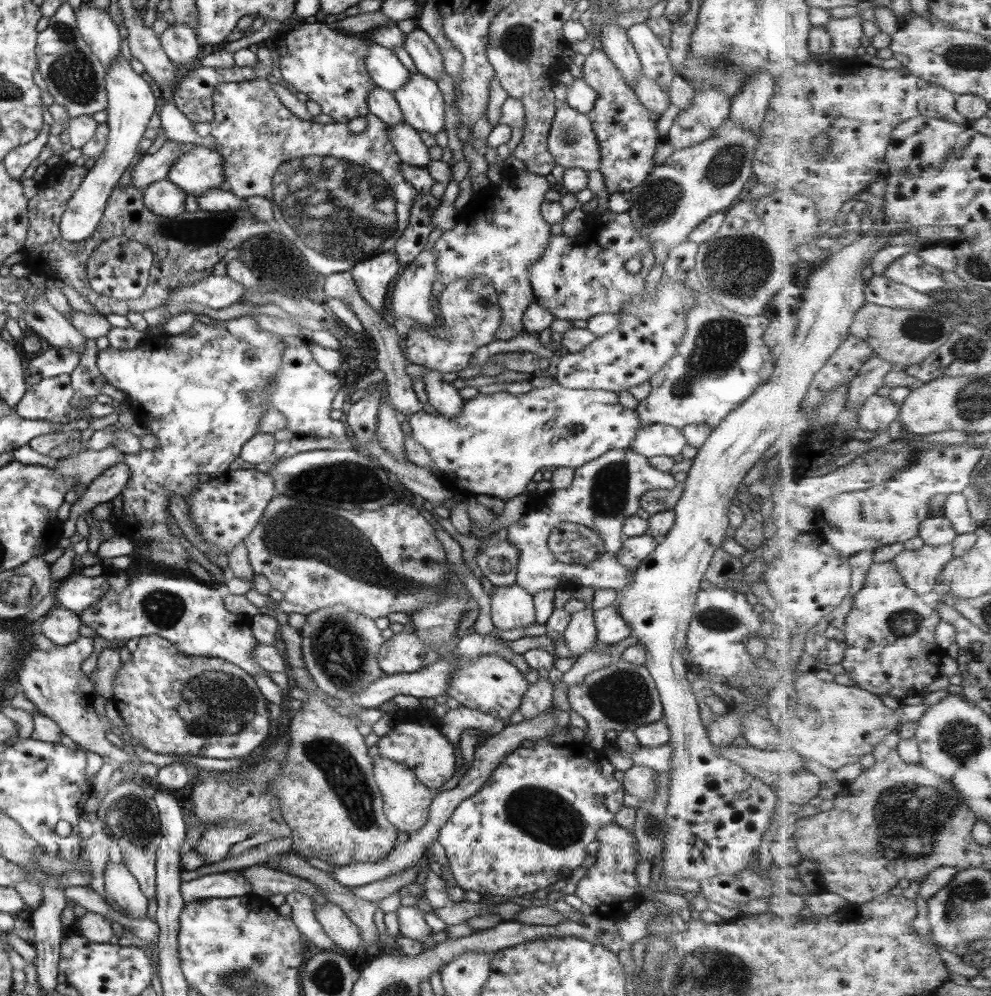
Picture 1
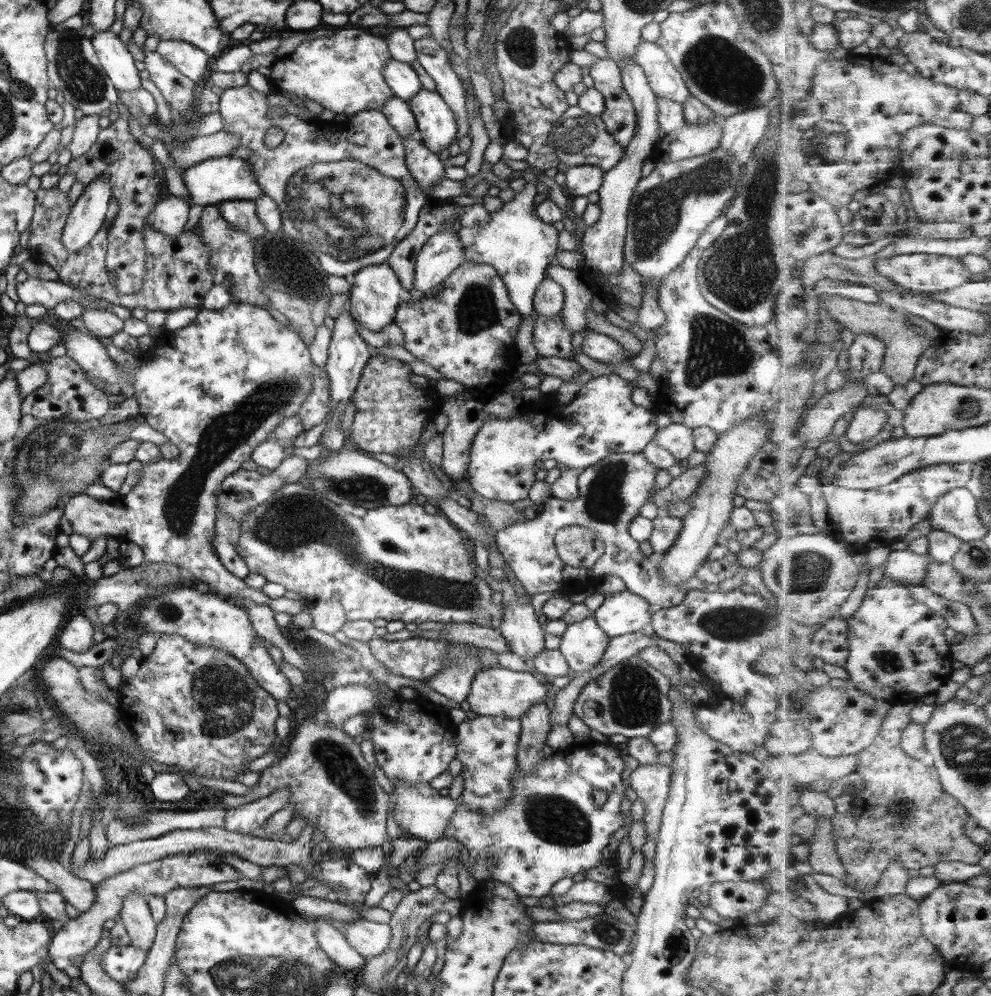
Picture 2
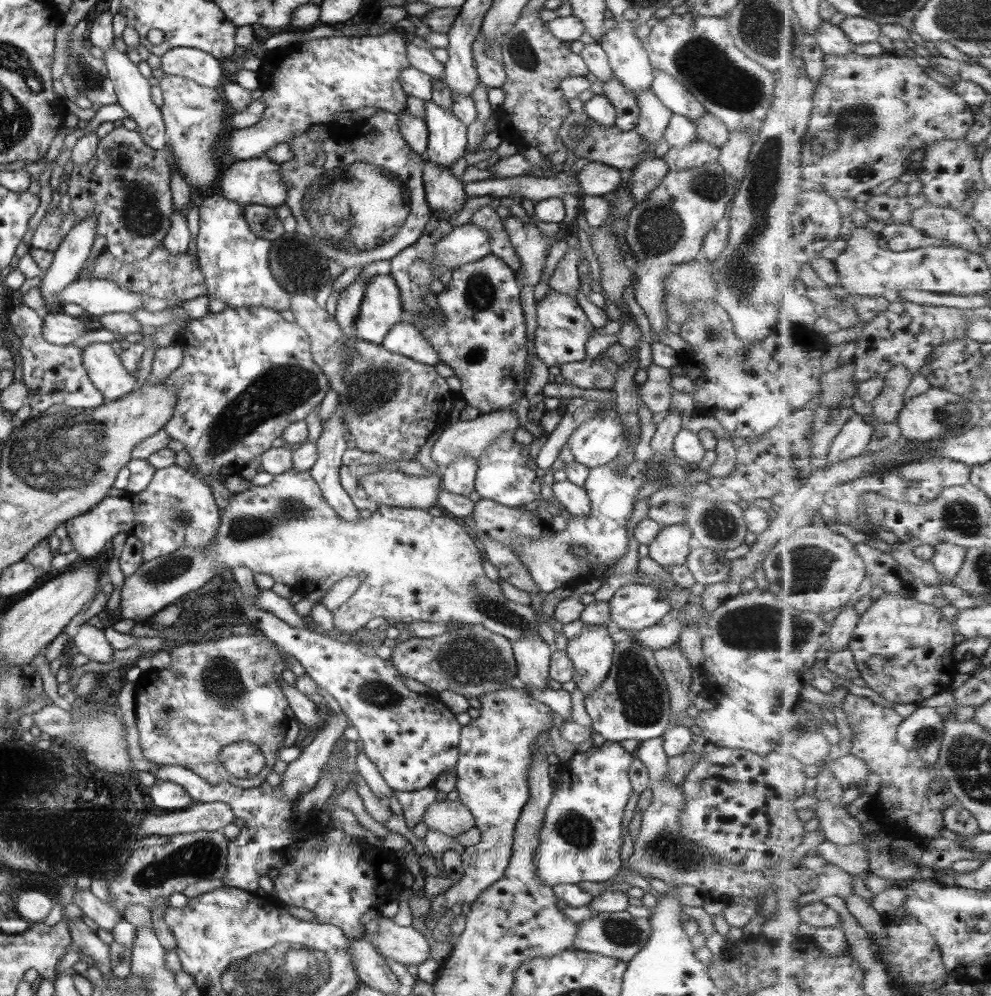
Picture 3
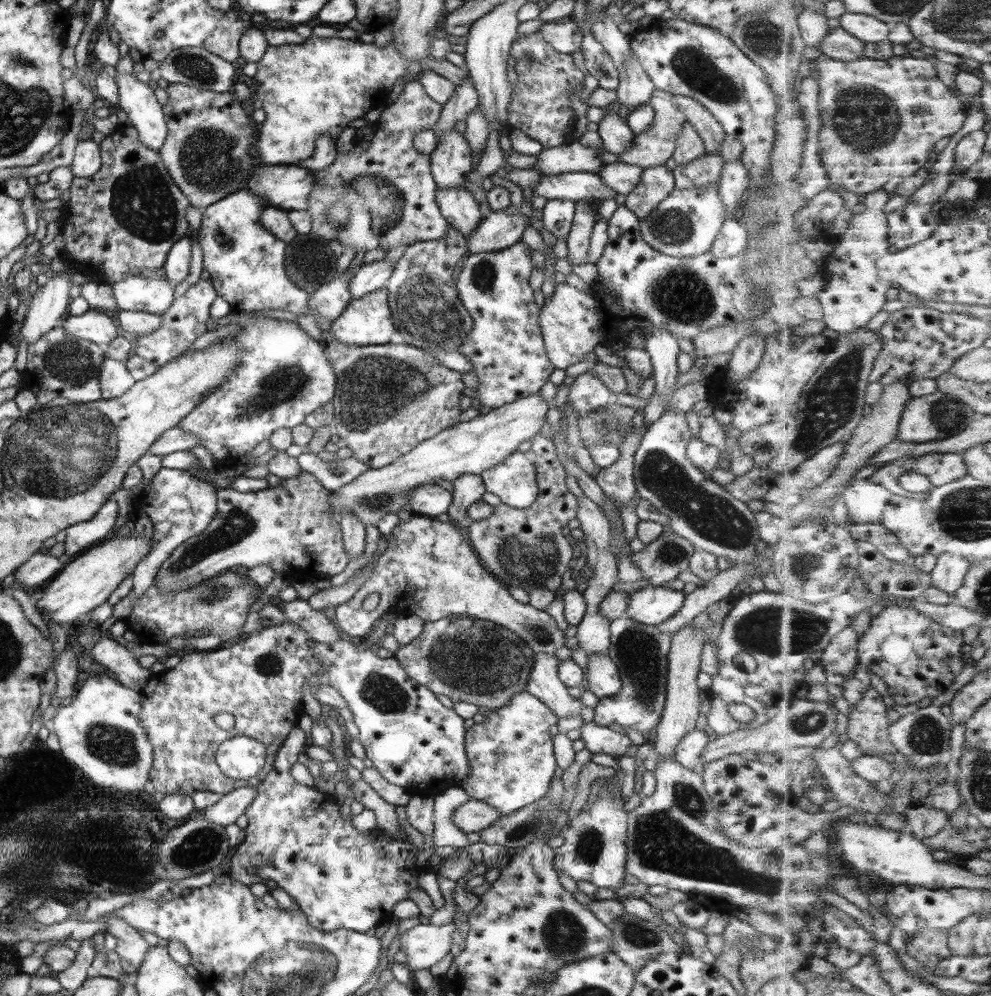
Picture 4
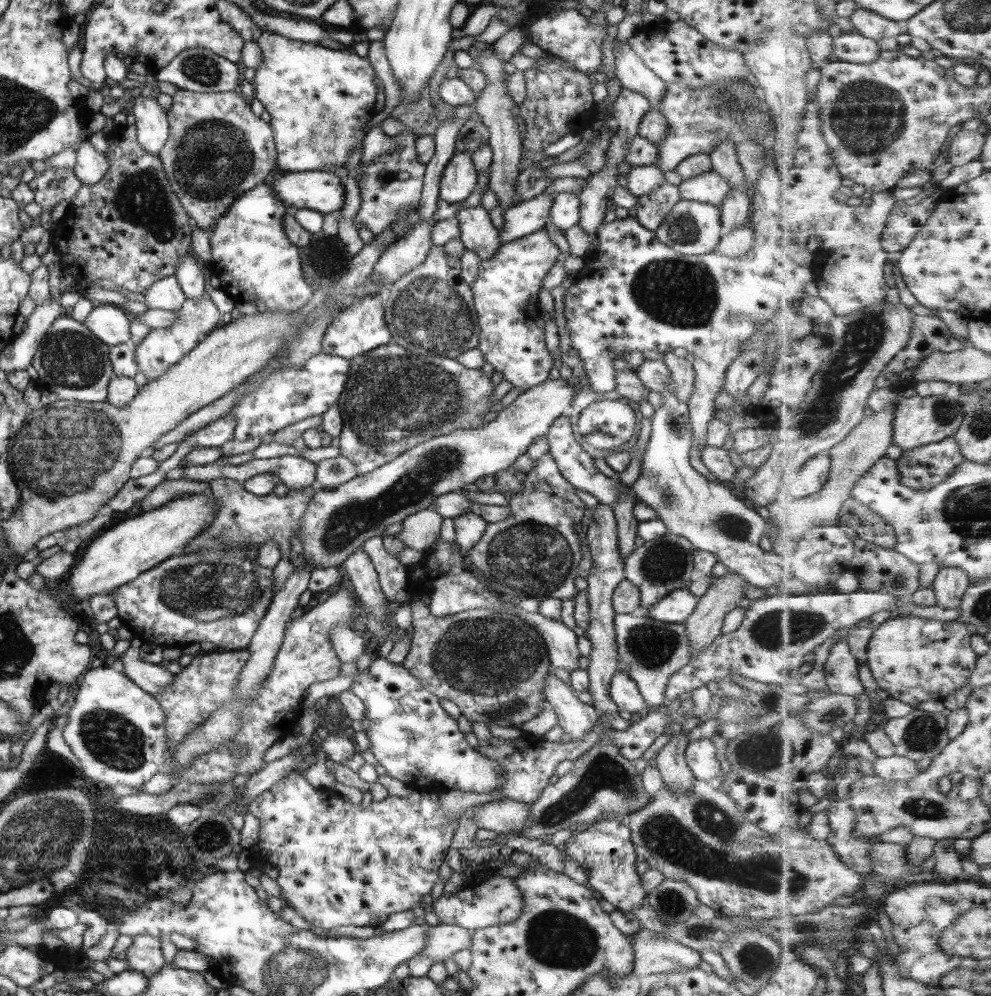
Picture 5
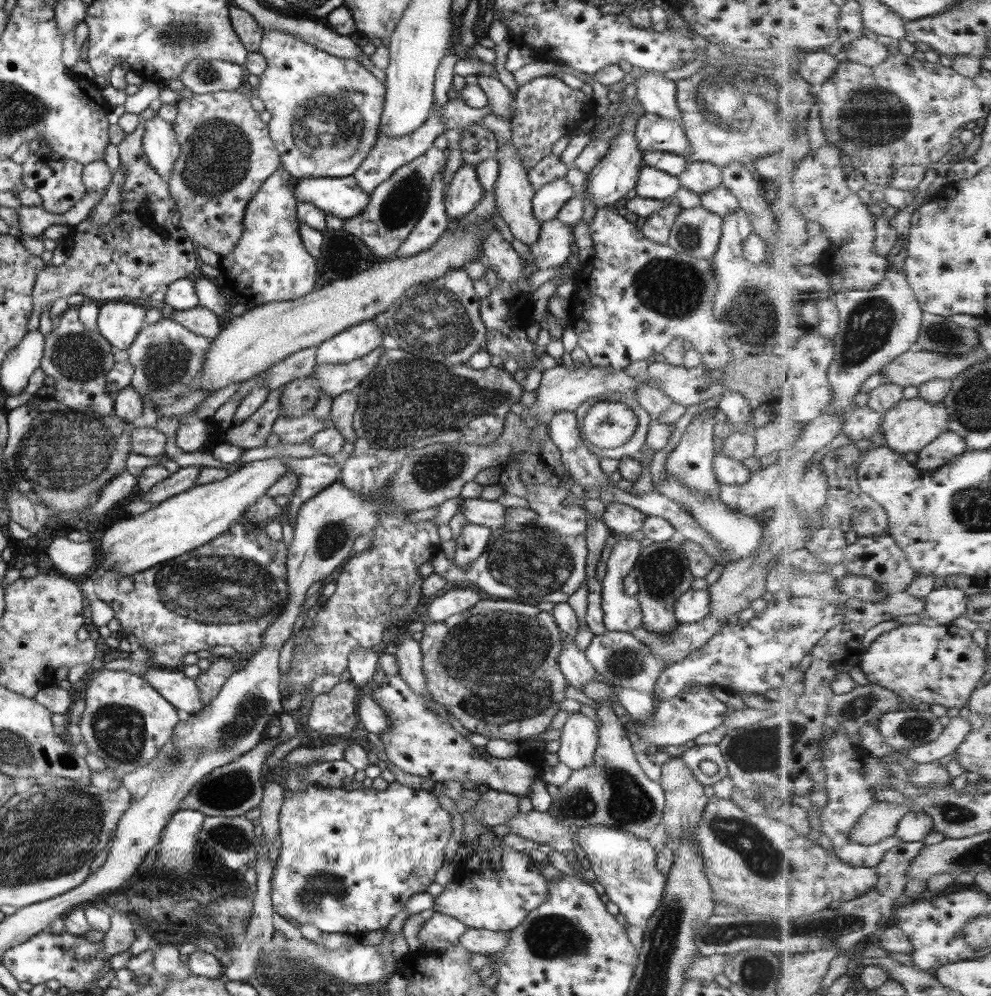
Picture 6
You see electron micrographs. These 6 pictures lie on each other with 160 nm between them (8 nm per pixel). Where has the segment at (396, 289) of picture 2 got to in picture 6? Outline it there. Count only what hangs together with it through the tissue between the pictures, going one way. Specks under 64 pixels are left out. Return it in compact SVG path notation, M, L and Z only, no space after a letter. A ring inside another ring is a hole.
M363 320L337 336L321 342L314 350L316 364L346 363L382 346L383 330L377 320Z

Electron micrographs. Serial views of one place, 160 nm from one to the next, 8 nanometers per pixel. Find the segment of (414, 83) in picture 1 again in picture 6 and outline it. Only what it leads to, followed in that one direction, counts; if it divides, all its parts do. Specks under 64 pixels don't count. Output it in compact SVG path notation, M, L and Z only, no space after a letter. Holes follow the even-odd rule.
M461 165L444 188L445 214L451 218L467 214L481 200L481 196L482 186L478 184L474 167Z

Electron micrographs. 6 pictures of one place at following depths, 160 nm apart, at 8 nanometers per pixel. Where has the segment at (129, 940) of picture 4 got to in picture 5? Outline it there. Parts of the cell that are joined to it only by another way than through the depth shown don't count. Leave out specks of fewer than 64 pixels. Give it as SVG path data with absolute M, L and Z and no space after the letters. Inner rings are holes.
M149 935L132 936L125 954L129 969L137 970L145 977L150 977L165 963L159 950L159 938Z

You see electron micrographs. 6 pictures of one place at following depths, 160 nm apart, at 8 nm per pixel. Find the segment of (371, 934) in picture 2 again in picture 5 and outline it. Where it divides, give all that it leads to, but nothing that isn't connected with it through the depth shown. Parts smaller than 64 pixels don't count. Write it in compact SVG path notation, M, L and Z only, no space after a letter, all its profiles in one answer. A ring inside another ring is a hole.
M439 922L424 934L424 947L420 954L430 958L449 959L457 950L470 946L471 932L457 925Z

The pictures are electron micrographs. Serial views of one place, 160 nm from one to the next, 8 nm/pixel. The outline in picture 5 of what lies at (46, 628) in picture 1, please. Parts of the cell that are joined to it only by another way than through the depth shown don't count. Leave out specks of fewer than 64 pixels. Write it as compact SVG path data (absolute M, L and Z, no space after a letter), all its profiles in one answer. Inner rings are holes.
M133 637L128 648L118 654L118 658L121 662L122 673L143 692L153 696L164 686L169 686L174 675L160 665L139 659L139 646L141 644L142 642L138 638Z

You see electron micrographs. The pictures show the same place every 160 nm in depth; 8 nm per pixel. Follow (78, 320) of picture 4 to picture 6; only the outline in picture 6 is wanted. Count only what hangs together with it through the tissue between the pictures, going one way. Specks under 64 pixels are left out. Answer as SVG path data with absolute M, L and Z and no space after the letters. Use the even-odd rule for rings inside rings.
M121 302L99 303L97 330L113 348L127 351L143 326L146 310Z

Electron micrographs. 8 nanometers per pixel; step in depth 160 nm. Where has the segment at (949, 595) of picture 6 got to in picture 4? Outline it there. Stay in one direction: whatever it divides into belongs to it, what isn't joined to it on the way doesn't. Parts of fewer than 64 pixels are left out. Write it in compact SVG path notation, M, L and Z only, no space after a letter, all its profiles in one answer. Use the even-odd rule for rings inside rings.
M943 554L941 558L938 558L938 564L931 572L934 586L955 596L964 583L970 566L971 564L961 556Z

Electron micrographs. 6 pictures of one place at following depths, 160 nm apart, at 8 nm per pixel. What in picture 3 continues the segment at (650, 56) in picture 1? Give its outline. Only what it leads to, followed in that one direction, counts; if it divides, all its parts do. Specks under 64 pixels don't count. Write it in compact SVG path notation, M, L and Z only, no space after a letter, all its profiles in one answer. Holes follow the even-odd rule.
M652 70L652 74L652 80L648 87L672 113L684 116L694 122L705 111L695 100L694 95L675 78L671 78L669 74L659 72L659 70Z

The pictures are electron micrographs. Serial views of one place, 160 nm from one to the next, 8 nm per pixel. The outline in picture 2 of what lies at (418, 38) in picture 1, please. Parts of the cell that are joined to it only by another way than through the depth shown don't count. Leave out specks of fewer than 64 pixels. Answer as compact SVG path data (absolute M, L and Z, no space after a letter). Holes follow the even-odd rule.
M423 36L413 41L415 58L421 69L433 79L435 92L447 103L456 118L457 142L468 132L465 113L465 93L457 74L451 70L448 54L433 37Z

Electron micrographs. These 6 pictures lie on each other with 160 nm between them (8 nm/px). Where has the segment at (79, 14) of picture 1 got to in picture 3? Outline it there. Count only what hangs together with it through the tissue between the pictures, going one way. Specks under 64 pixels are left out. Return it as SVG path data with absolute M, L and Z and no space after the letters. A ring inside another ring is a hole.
M114 45L104 50L102 61L107 70L108 78L112 82L116 103L135 121L135 124L137 124L137 132L143 139L143 142L153 150L162 150L166 144L165 127L159 109L150 99L152 81L143 78L137 66L132 64L132 62L127 59L127 55L119 52Z

